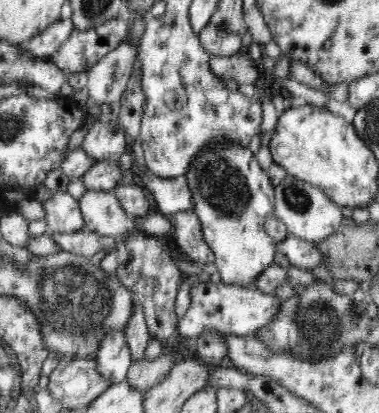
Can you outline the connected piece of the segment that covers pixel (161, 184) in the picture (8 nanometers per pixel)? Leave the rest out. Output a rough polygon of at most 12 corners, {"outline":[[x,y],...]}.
{"outline":[[138,174],[160,212],[193,210],[185,176]]}

